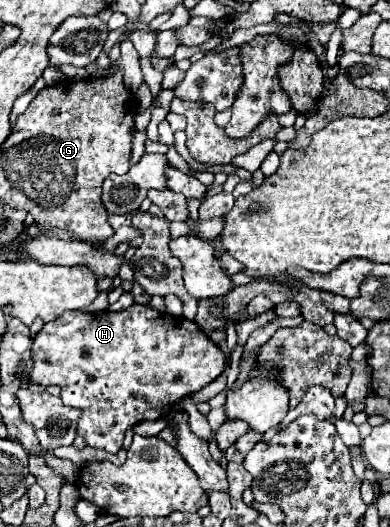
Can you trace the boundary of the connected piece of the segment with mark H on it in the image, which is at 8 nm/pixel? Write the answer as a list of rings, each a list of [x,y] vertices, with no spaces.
[[[133,304],[121,312],[81,312],[67,310],[57,320],[47,322],[33,340],[33,370],[31,384],[49,386],[57,384],[61,388],[63,404],[77,406],[83,410],[79,418],[77,436],[85,438],[87,446],[103,448],[115,454],[123,444],[123,434],[127,428],[143,420],[157,420],[169,412],[177,400],[193,394],[213,382],[227,364],[225,352],[191,320],[161,314],[151,306]]]

